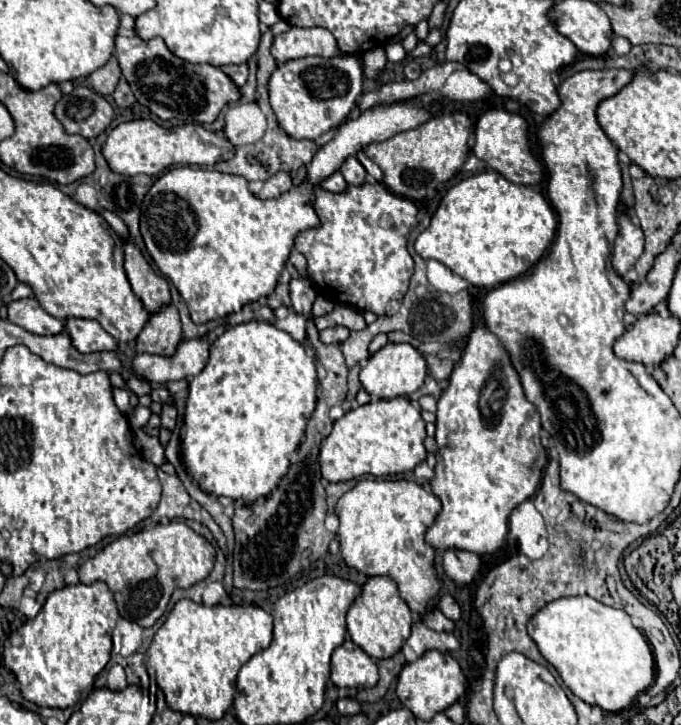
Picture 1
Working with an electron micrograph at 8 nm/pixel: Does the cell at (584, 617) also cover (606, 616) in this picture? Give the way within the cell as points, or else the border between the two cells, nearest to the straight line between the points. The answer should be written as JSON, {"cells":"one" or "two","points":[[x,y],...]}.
{"cells":"one","points":[[595,618]]}

